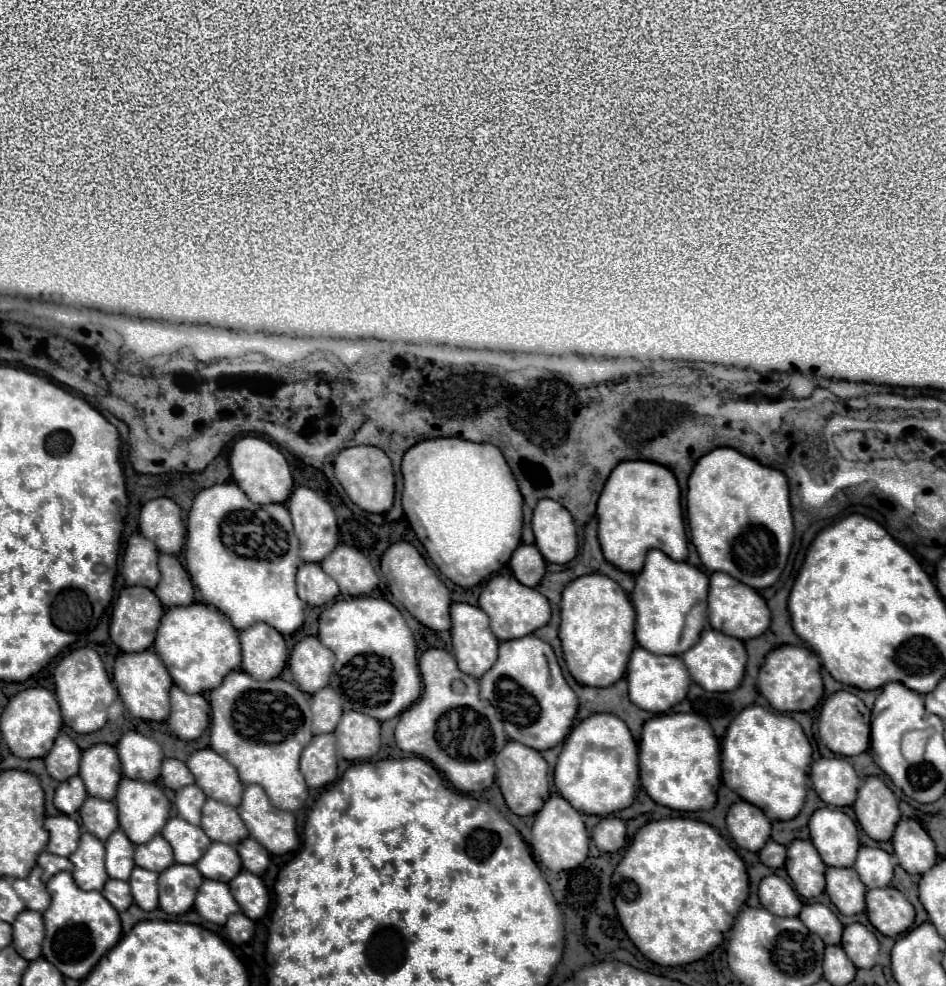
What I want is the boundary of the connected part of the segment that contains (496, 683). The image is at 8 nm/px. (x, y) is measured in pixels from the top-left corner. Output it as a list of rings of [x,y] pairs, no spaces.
[[[526,635],[500,641],[498,651],[498,661],[480,679],[480,697],[496,707],[510,739],[536,751],[558,745],[573,726],[578,697],[564,681],[552,647],[536,635]]]

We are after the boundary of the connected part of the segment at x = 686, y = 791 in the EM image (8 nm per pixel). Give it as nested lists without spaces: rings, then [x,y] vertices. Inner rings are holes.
[[[664,713],[648,719],[640,739],[640,783],[652,801],[676,811],[704,811],[716,805],[716,791],[721,785],[720,743],[706,719],[698,713]]]

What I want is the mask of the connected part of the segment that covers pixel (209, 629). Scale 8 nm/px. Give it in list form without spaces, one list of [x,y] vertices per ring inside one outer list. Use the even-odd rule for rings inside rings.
[[[204,603],[166,609],[156,633],[154,651],[168,667],[174,683],[188,693],[204,693],[218,687],[220,679],[240,665],[238,631],[222,611]]]

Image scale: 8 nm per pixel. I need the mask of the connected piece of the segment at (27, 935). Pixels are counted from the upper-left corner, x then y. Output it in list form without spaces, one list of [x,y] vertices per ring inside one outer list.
[[[22,911],[12,923],[12,947],[28,961],[40,957],[40,947],[44,939],[44,923],[38,911]]]

